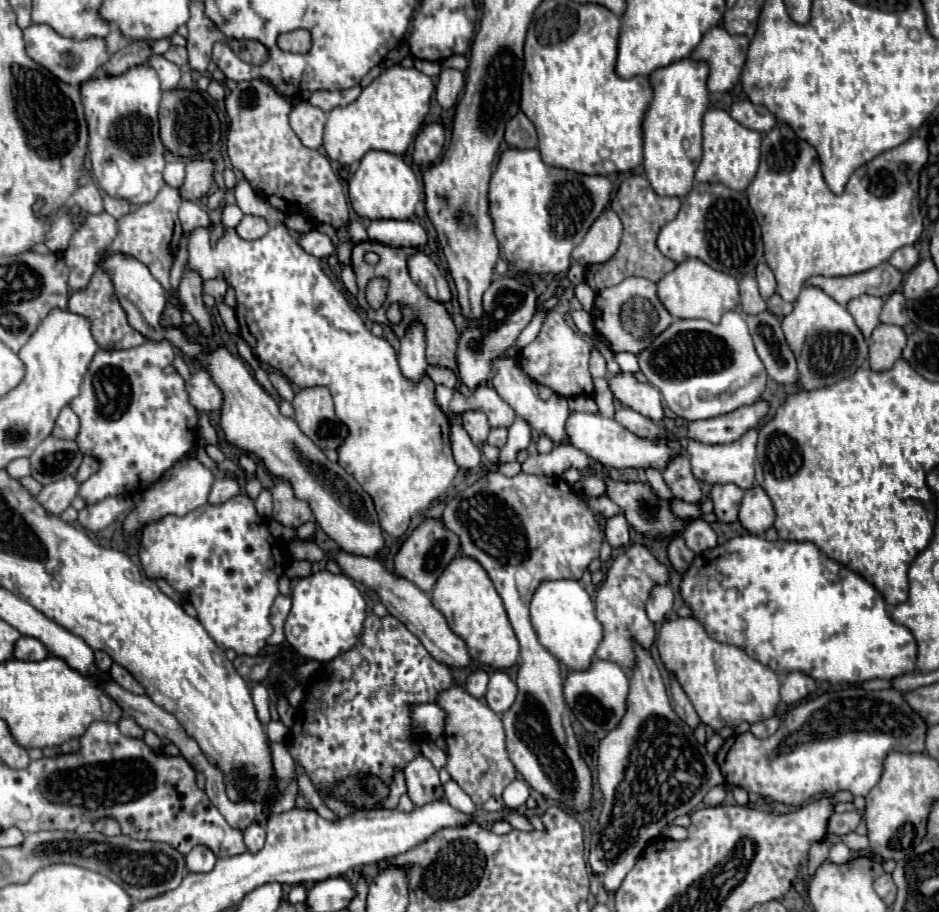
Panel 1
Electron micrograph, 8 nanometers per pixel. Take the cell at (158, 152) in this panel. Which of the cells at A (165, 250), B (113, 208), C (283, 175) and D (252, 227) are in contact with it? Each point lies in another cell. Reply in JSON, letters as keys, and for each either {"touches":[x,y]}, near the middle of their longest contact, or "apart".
{"A":{"touches":[152,199]},"B":{"touches":[118,197]},"C":"apart","D":"apart"}

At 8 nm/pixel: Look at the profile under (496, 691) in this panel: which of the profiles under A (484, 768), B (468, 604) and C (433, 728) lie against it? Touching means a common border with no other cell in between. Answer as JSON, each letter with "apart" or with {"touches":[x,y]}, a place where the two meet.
{"A":{"touches":[490,708]},"B":{"touches":[501,669]},"C":"apart"}

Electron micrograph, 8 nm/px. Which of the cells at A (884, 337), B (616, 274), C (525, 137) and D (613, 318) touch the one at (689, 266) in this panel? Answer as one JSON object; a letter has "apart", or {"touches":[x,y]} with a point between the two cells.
{"A":"apart","B":{"touches":[668,273]},"C":"apart","D":{"touches":[662,303]}}

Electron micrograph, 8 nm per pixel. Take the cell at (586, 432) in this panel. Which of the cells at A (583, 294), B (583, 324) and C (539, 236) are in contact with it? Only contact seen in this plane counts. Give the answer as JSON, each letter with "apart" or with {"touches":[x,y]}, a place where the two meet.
{"A":"apart","B":"apart","C":"apart"}

